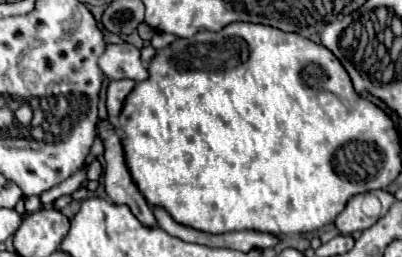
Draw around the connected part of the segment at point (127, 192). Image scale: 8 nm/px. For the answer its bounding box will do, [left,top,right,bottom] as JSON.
[96,118,156,228]

